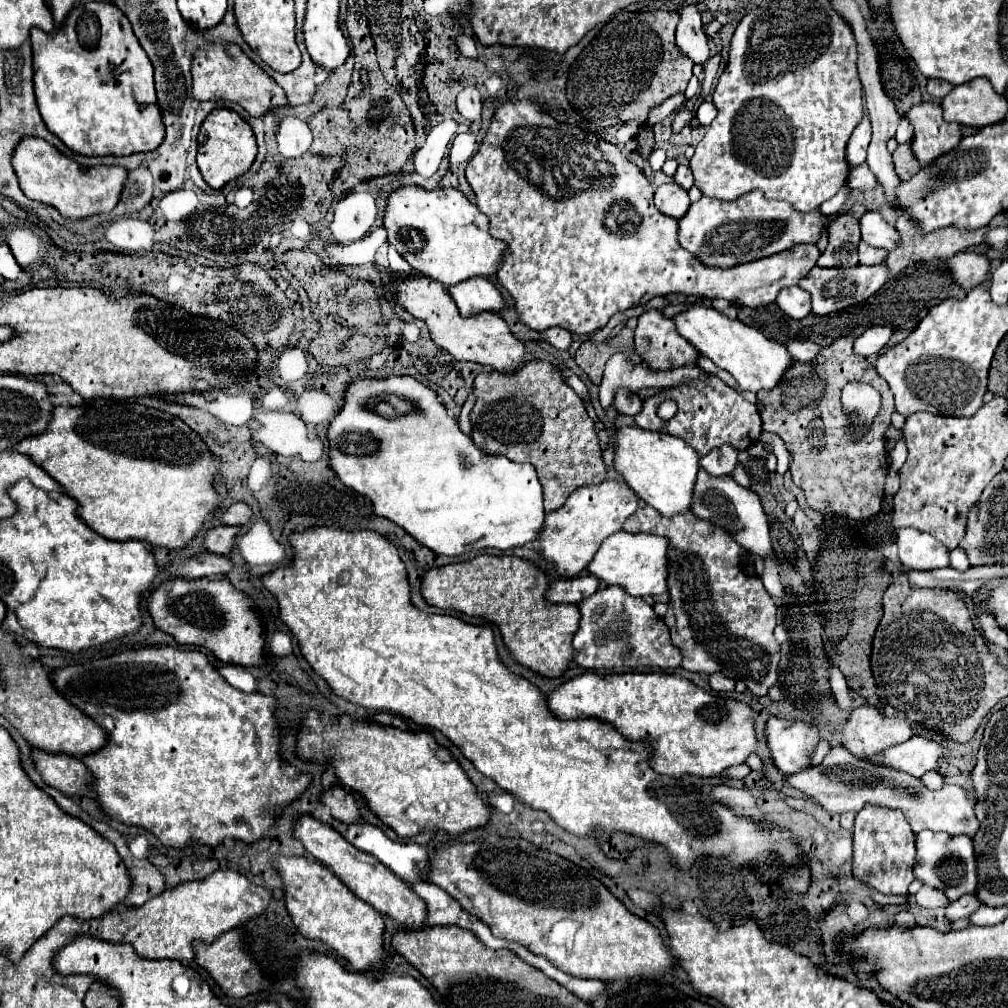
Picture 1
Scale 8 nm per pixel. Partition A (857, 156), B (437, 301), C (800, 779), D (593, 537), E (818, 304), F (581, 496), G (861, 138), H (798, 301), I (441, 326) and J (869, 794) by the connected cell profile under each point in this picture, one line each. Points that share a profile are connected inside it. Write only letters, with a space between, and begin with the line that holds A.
A G
B I
C J
D F
E
H

